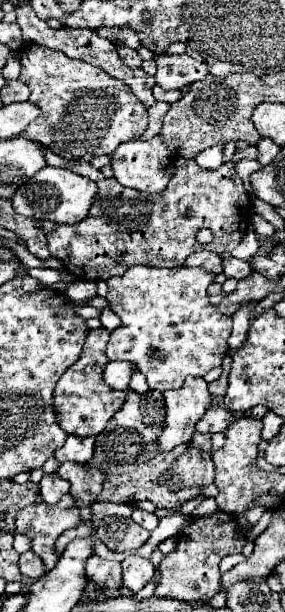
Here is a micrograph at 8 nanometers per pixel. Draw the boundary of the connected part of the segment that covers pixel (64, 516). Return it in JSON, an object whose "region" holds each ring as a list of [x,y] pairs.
{"region":[[[66,493],[58,503],[34,503],[18,511],[16,531],[32,541],[32,551],[42,557],[46,569],[50,571],[58,557],[54,555],[54,543],[60,533],[80,523],[78,507],[70,493]]]}

